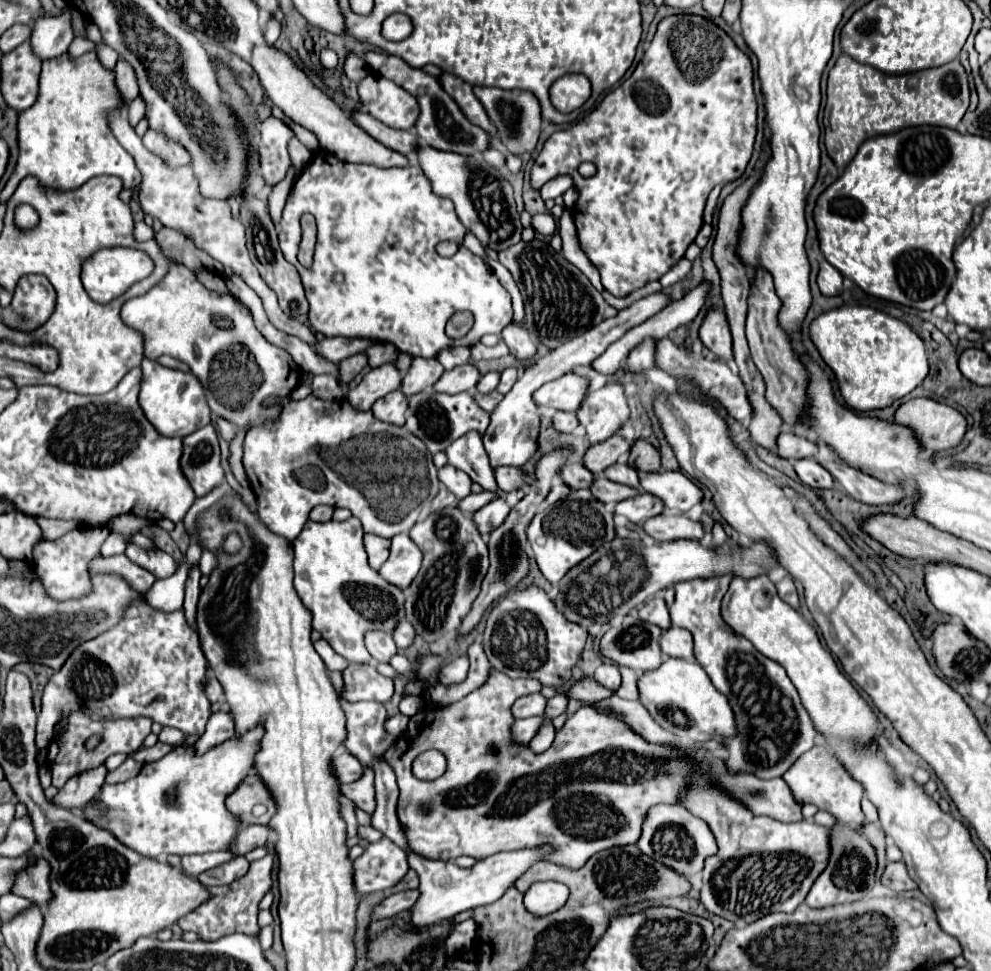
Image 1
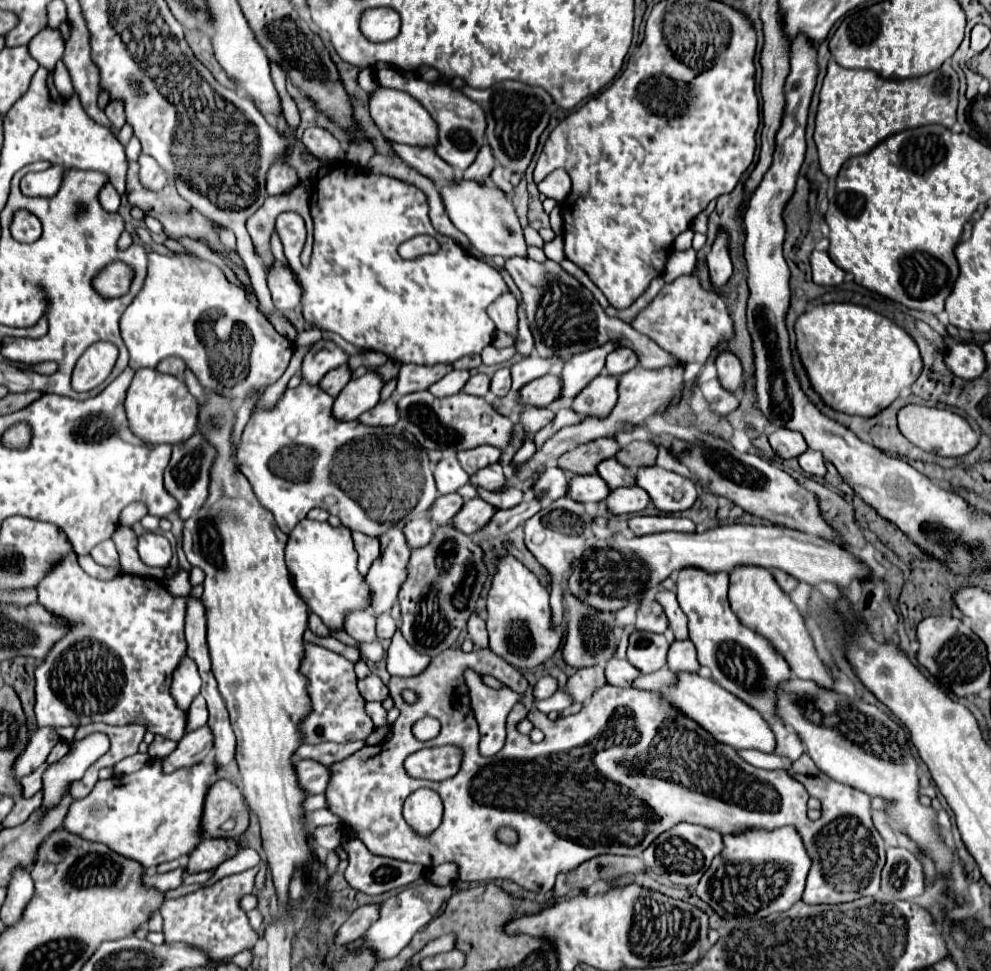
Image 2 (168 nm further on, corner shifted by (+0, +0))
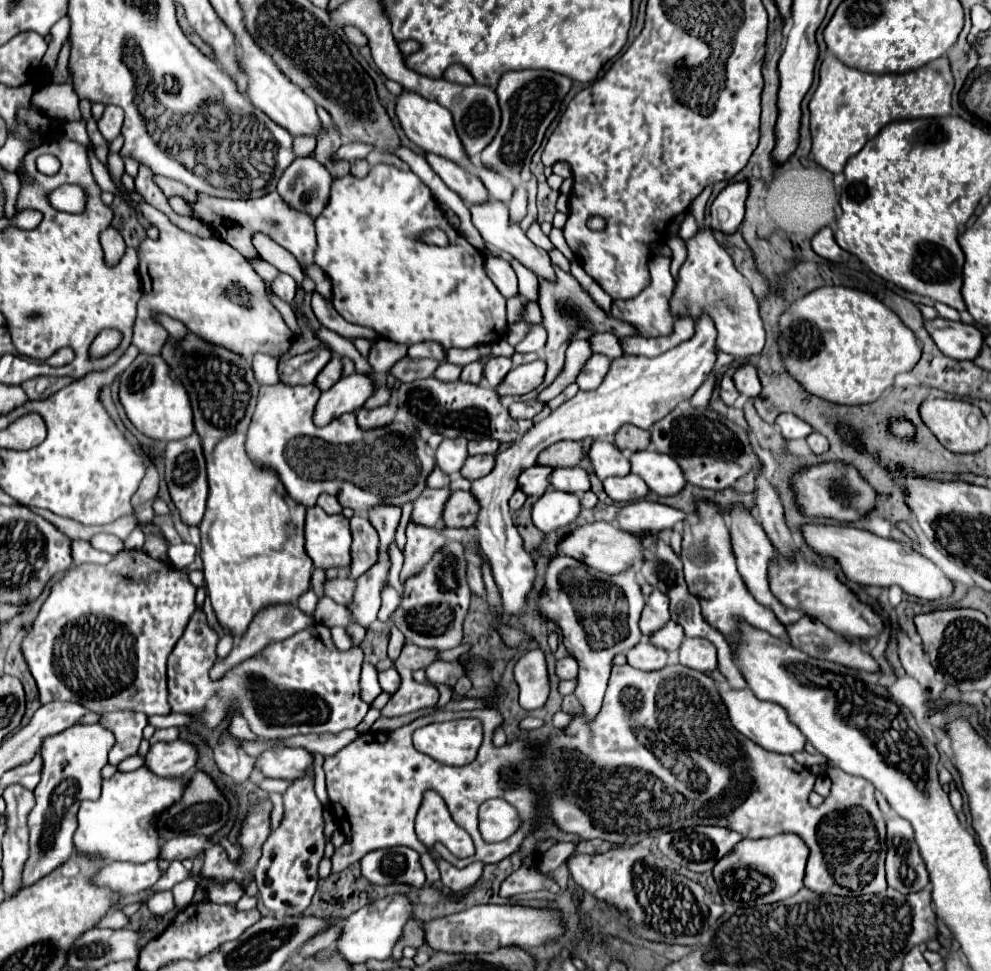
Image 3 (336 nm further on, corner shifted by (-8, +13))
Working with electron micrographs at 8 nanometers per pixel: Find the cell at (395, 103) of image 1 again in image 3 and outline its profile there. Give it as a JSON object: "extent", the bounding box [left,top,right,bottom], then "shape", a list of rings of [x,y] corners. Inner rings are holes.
{"extent":[396,90,470,166],"shape":[[[404,90],[402,96],[396,98],[396,118],[402,126],[402,130],[406,132],[406,136],[416,144],[420,146],[424,152],[434,152],[434,154],[440,154],[444,158],[450,158],[452,162],[460,164],[460,166],[468,166],[470,160],[466,158],[464,154],[464,148],[462,148],[462,142],[454,130],[454,124],[452,124],[452,116],[446,108],[442,108],[438,102],[434,100],[426,100],[424,96],[418,96],[416,92],[408,92]]]}

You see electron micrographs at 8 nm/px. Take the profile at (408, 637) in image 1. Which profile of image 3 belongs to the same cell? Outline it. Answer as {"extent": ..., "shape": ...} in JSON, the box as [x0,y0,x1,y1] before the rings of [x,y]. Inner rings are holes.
{"extent":[378,588,400,622],"shape":[[[394,588],[384,590],[384,594],[382,594],[382,608],[378,612],[378,620],[386,622],[392,616],[392,612],[398,608],[398,604],[400,604],[400,598],[398,598],[396,590]]]}

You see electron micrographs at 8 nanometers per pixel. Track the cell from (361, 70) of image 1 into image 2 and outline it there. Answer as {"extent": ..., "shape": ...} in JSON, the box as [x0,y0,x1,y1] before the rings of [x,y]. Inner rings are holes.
{"extent":[358,69,378,95],"shape":[[[362,69],[360,75],[358,75],[358,83],[370,95],[378,89],[378,83],[376,83],[376,77],[374,77],[374,71],[372,69]]]}

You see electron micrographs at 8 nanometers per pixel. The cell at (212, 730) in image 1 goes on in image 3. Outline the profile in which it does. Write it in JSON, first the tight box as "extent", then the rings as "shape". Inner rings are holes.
{"extent":[146,740,198,776],"shape":[[[186,740],[156,742],[146,754],[146,766],[158,776],[184,776],[194,770],[198,762],[198,750]]]}

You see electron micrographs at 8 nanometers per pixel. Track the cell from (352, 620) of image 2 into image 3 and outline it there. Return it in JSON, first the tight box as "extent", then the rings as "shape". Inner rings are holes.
{"extent":[324,576,356,606],"shape":[[[342,576],[342,578],[334,578],[334,580],[326,580],[324,592],[338,604],[346,606],[346,604],[350,604],[350,600],[354,600],[354,586],[356,586],[356,580]]]}

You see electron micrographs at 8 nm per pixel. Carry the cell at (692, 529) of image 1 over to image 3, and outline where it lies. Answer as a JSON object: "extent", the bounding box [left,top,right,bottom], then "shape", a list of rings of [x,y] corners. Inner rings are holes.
{"extent":[618,500,686,534],"shape":[[[638,500],[624,506],[618,514],[618,524],[622,530],[640,534],[640,532],[662,532],[674,528],[674,524],[684,522],[686,512],[670,508],[666,504]]]}

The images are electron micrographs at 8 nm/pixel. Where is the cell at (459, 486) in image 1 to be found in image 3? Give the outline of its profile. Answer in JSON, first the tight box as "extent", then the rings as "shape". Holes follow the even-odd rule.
{"extent":[436,438,468,476],"shape":[[[454,438],[454,440],[444,440],[438,450],[436,450],[436,460],[438,460],[438,468],[442,468],[442,472],[446,472],[448,476],[458,474],[462,470],[462,464],[468,458],[468,450],[466,450],[466,438]]]}

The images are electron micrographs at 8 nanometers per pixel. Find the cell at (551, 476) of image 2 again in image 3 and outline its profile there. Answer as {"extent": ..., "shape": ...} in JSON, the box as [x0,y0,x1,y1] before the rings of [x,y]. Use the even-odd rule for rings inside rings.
{"extent":[518,466,552,496],"shape":[[[534,466],[534,468],[528,468],[518,478],[520,490],[526,492],[528,496],[532,496],[532,494],[542,496],[550,488],[550,472],[552,472],[550,466]]]}

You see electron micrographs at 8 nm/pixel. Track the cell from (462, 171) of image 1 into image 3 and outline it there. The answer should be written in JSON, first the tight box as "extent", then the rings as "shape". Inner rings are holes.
{"extent":[470,198,554,280],"shape":[[[490,198],[486,204],[472,204],[470,214],[472,214],[472,224],[478,228],[478,232],[482,234],[486,244],[494,246],[496,250],[504,250],[504,252],[512,254],[516,260],[520,260],[524,266],[528,266],[534,274],[538,274],[546,280],[554,280],[554,270],[552,270],[552,264],[550,264],[550,258],[548,258],[548,252],[534,246],[528,240],[526,232],[520,228],[520,224],[510,220],[510,210],[508,210],[506,202]]]}

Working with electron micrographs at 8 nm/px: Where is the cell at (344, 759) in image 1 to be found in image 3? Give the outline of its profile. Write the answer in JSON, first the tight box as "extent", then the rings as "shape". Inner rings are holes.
{"extent":[256,748,314,780],"shape":[[[278,748],[264,752],[256,766],[268,778],[282,778],[282,780],[296,780],[298,776],[306,776],[314,768],[314,756],[306,748]]]}

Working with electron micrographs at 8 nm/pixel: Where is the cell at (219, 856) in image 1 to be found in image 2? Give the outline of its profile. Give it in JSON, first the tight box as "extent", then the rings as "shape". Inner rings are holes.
{"extent":[142,867,184,893],"shape":[[[178,867],[178,869],[174,869],[174,871],[168,871],[168,873],[164,873],[164,875],[150,871],[150,873],[144,873],[142,885],[152,887],[152,889],[156,889],[156,891],[160,891],[160,893],[166,893],[166,891],[170,891],[170,889],[180,887],[180,885],[182,885],[182,879],[184,879],[184,869],[182,869],[182,867]]]}

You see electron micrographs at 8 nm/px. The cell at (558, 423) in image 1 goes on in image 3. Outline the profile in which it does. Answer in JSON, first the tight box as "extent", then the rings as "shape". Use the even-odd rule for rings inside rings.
{"extent":[508,400,546,418],"shape":[[[530,400],[530,402],[512,402],[508,406],[510,416],[514,418],[534,418],[546,404],[540,400]]]}

